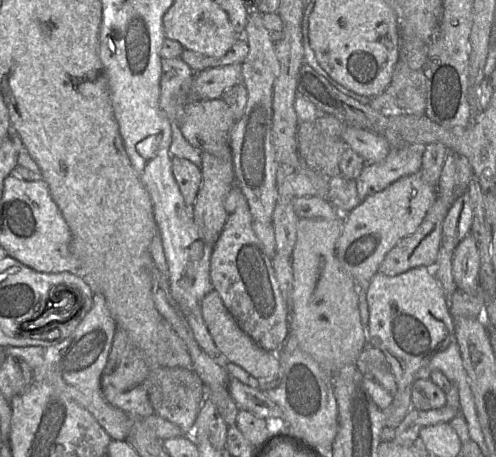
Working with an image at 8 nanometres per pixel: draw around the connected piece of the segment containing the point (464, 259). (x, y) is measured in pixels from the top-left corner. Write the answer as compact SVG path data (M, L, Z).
M469 232L452 253L452 275L456 287L466 293L475 293L479 286L480 255L476 240Z

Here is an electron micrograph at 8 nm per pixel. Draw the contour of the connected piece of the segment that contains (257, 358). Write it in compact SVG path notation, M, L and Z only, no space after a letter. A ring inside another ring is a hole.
M211 290L200 303L202 316L206 327L217 348L226 356L228 362L234 363L253 377L277 378L280 371L280 362L277 352L268 352L256 344L238 325L234 317L225 307L220 295Z

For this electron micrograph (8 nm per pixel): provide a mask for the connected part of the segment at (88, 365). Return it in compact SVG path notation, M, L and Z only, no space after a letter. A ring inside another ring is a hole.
M95 292L92 309L75 331L59 344L45 348L42 365L33 369L33 380L52 384L89 411L112 440L126 441L133 425L133 418L125 411L106 402L101 387L101 378L117 329L105 297L101 293Z

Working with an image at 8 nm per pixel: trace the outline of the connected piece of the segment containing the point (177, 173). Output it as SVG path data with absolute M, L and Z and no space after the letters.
M173 156L172 172L181 195L188 206L193 206L202 184L202 171L185 158Z

